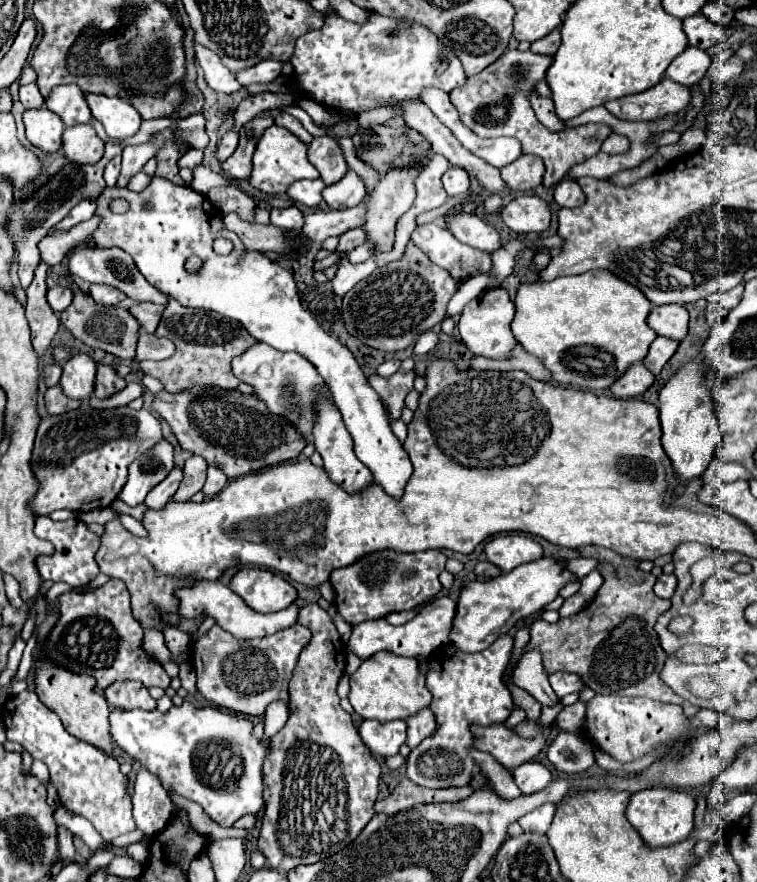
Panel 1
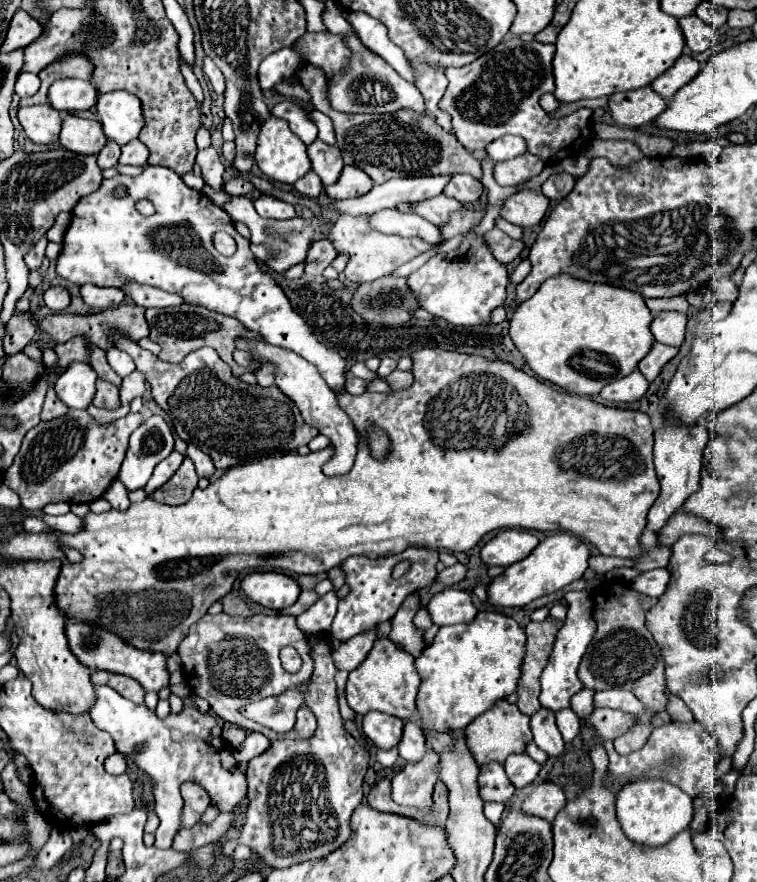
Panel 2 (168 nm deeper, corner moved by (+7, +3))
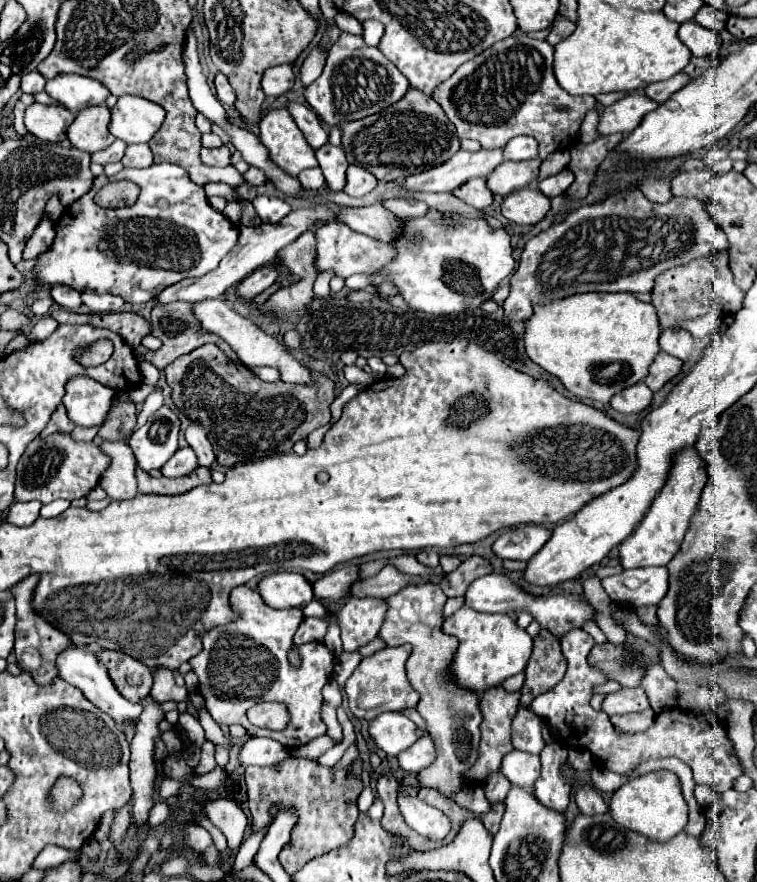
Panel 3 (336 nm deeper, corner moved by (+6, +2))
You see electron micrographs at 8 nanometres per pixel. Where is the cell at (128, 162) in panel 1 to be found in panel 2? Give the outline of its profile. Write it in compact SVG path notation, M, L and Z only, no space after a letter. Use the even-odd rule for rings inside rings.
M130 141L128 145L122 145L122 155L120 155L120 165L146 165L148 159L148 149L144 147L142 141Z

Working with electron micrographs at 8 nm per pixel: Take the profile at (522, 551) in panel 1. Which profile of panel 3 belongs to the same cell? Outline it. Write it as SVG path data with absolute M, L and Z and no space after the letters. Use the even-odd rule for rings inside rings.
M519 526L505 530L493 544L495 556L501 560L523 560L527 562L533 554L541 550L541 546L549 540L551 530L543 526Z

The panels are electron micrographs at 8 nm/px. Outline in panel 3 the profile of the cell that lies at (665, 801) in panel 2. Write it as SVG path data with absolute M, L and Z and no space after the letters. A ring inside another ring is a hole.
M669 770L649 772L623 784L617 792L613 792L609 810L617 824L639 832L655 842L667 842L669 838L679 834L687 824L687 804L681 794L681 784L677 776Z

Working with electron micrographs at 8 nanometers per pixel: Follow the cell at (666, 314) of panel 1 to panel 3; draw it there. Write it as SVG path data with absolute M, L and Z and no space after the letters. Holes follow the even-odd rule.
M683 328L661 330L659 346L661 346L663 352L673 354L673 356L677 356L677 358L681 358L685 362L689 358L691 348L693 348L693 336Z

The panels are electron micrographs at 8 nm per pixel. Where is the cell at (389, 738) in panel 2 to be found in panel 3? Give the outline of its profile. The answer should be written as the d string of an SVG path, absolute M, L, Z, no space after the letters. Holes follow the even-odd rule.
M401 712L379 714L369 722L369 734L377 748L387 752L387 756L397 756L423 736L423 732Z

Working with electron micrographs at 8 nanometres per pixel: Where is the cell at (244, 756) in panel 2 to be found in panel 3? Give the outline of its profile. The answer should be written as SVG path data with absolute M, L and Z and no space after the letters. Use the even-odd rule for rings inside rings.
M250 737L241 746L241 752L239 752L239 760L244 766L272 766L283 760L281 756L287 758L289 750L281 744L277 744L276 740L266 737Z

